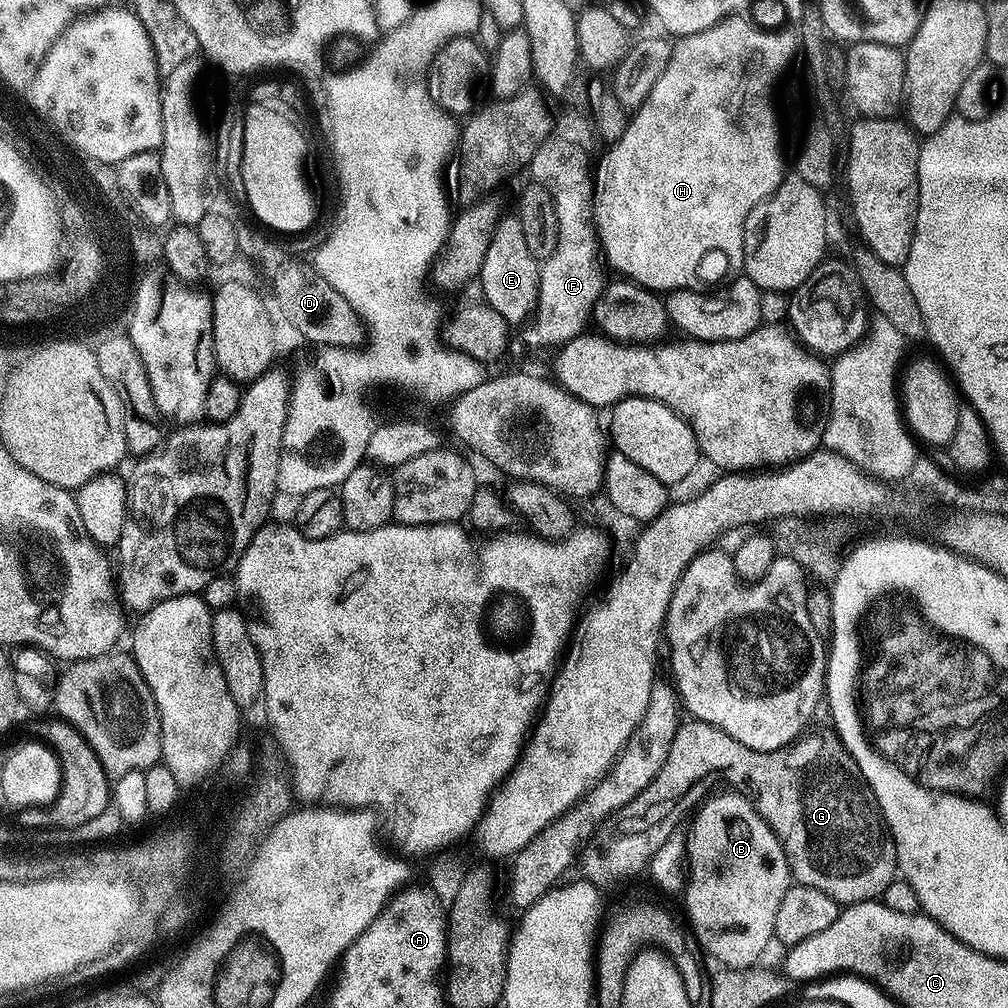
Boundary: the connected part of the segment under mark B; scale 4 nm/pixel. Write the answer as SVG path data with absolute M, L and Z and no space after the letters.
M728 790L725 796L716 796L713 800L705 799L699 805L698 811L692 830L687 831L687 862L688 866L688 889L684 892L684 908L688 911L688 920L692 923L691 935L694 937L697 945L703 951L708 951L720 966L727 968L748 968L752 965L759 965L762 958L760 955L768 948L768 943L773 943L776 931L774 930L774 918L778 918L778 905L782 902L782 898L786 898L786 890L791 888L794 881L792 879L792 871L788 865L786 854L782 850L782 842L778 842L778 838L774 834L774 830L770 830L770 826L756 812L756 806L751 804L745 796L737 794L735 791Z

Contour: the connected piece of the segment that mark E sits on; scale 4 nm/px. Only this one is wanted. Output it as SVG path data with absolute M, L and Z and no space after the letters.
M514 214L505 215L494 230L490 238L490 250L486 250L486 258L482 262L479 284L484 291L483 303L498 310L510 326L523 325L530 314L535 313L536 300L540 296L540 264L526 247L520 220Z

